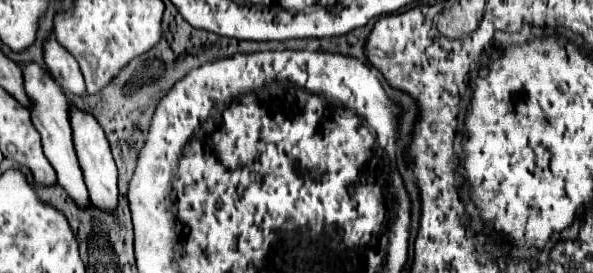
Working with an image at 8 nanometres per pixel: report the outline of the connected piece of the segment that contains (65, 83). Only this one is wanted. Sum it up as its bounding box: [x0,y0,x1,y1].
[43,36,87,96]

